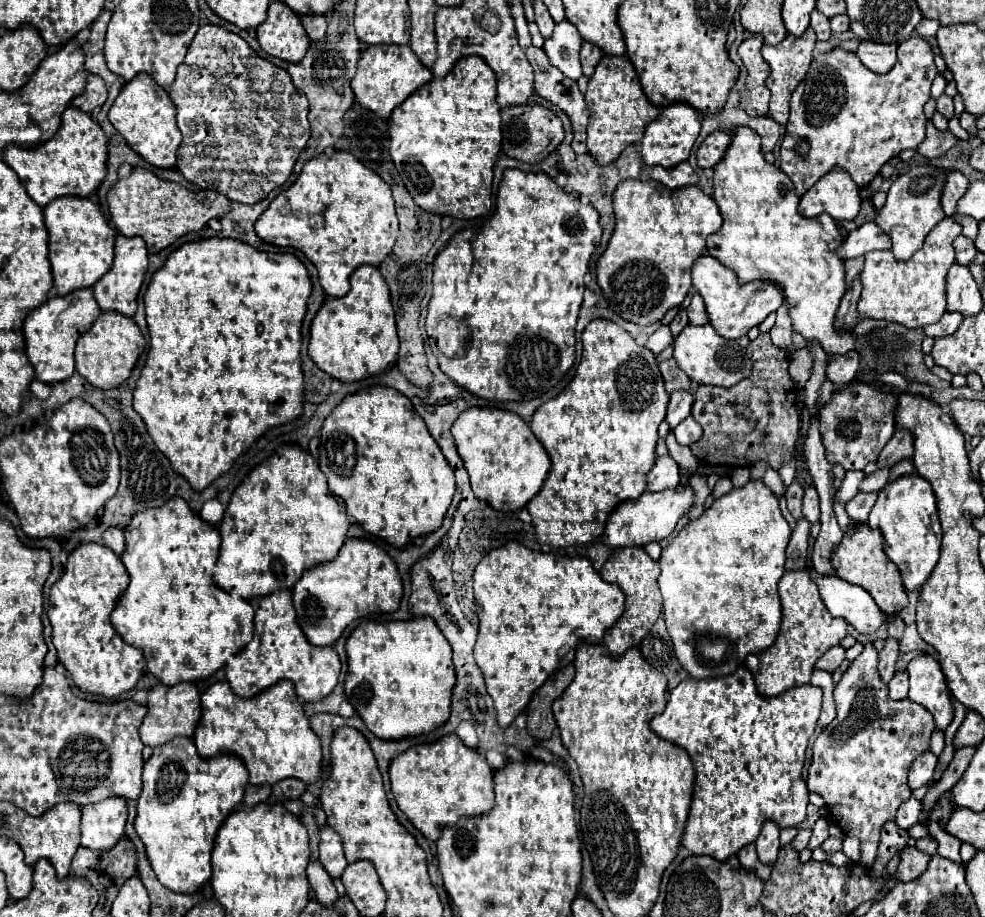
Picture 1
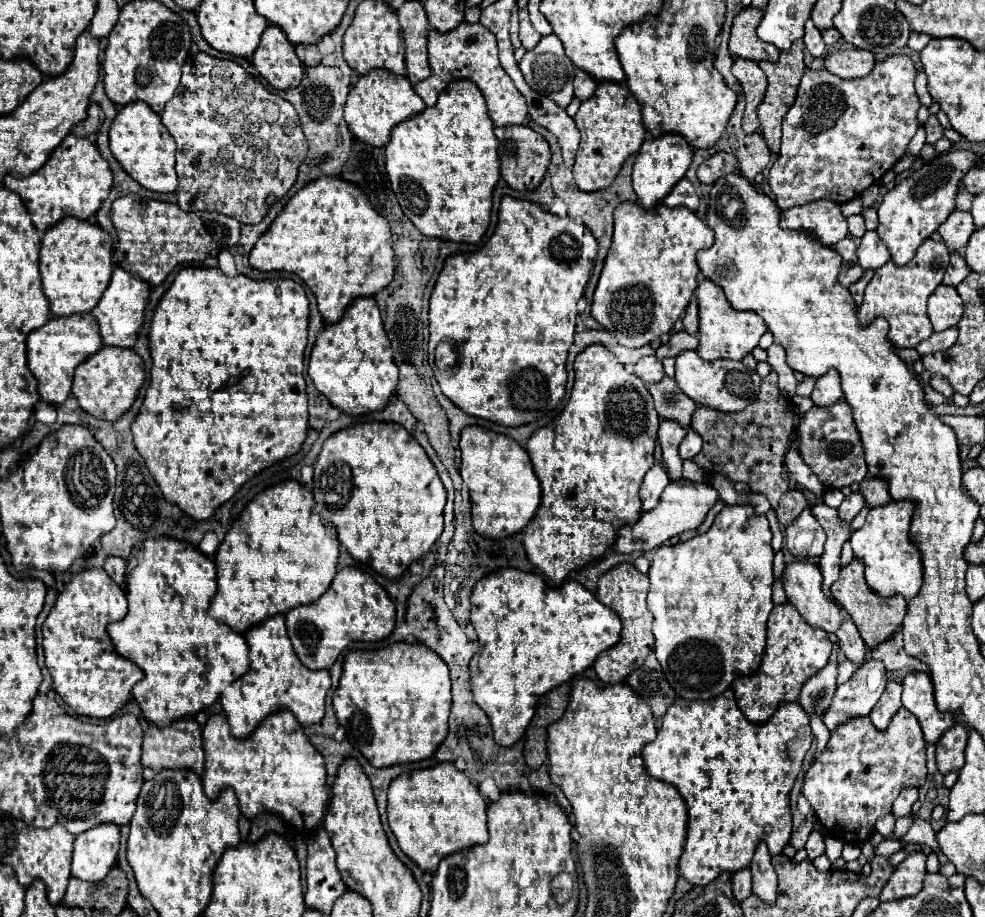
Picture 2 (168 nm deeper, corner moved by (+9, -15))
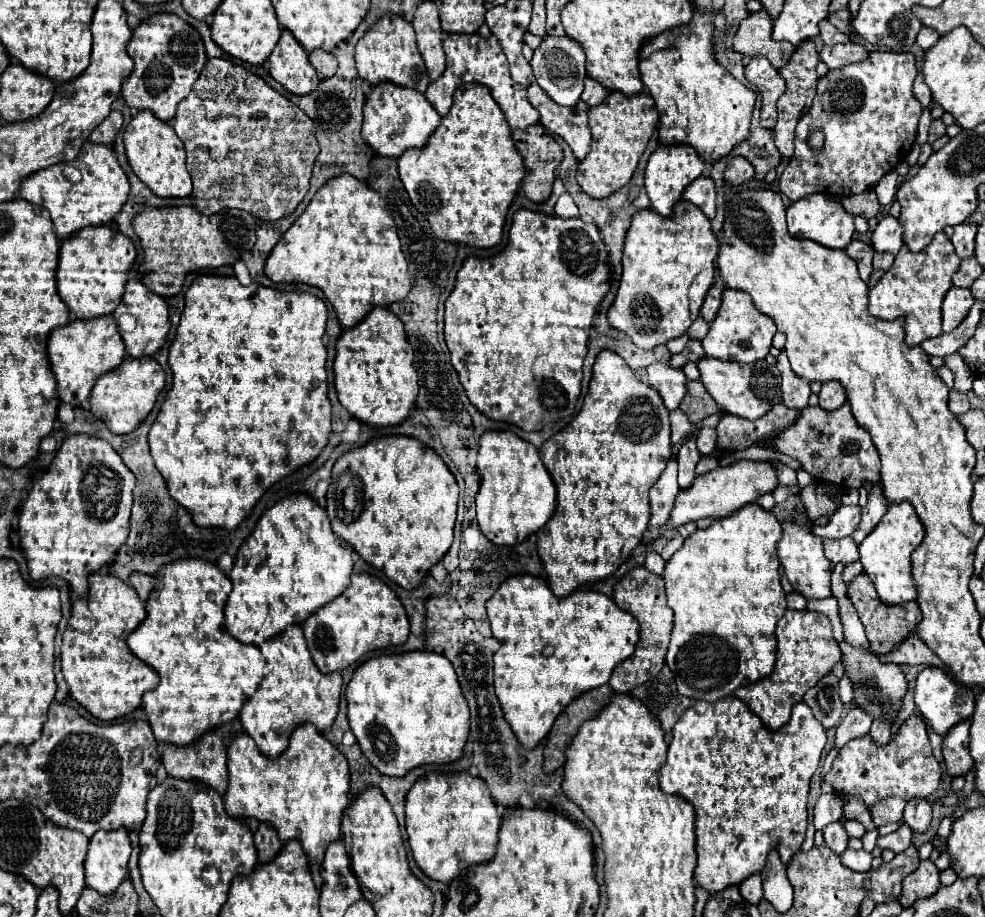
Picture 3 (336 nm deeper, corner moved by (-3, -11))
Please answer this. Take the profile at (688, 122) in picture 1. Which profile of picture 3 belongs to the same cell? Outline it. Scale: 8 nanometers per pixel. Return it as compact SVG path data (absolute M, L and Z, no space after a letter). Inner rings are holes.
M686 144L658 146L648 160L646 178L644 178L644 186L646 186L648 198L652 202L652 210L656 210L662 216L672 216L672 208L682 198L682 192L686 190L686 186L690 186L696 178L700 178L702 172L704 172L704 162L694 152L694 148L690 148Z

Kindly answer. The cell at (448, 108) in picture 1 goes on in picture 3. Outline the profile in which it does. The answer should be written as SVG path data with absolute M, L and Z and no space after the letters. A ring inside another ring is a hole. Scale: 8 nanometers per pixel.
M466 84L454 94L450 112L442 118L440 128L430 136L422 150L406 150L398 158L400 180L416 206L416 210L428 220L432 232L446 242L462 242L476 248L492 248L500 244L508 208L524 178L524 162L510 138L512 130L494 102L488 88L480 84Z

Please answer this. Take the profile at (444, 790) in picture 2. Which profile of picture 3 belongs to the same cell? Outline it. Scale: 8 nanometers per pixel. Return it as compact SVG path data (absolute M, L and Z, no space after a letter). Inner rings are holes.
M468 772L456 774L428 774L416 780L414 788L410 788L410 796L406 796L406 832L412 856L420 870L438 882L450 884L458 876L462 876L474 864L486 864L496 856L498 830L502 816L496 808L496 802L486 788L482 778L474 778Z

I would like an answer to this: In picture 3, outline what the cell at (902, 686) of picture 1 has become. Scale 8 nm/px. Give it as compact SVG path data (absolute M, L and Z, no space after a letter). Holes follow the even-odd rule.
M874 720L870 726L870 738L874 740L874 744L884 746L890 740L890 724L882 724L882 720Z

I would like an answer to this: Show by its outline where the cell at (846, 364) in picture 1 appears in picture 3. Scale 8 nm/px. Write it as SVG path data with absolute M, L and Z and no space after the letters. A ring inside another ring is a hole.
M830 380L830 382L822 384L822 390L820 390L818 396L820 396L818 406L824 408L824 410L836 410L846 402L844 388L836 380Z

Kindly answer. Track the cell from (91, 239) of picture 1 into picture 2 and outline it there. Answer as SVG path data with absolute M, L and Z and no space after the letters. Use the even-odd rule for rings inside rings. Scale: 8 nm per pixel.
M62 218L42 236L40 276L42 290L54 316L90 312L104 294L112 274L112 238L88 220Z

